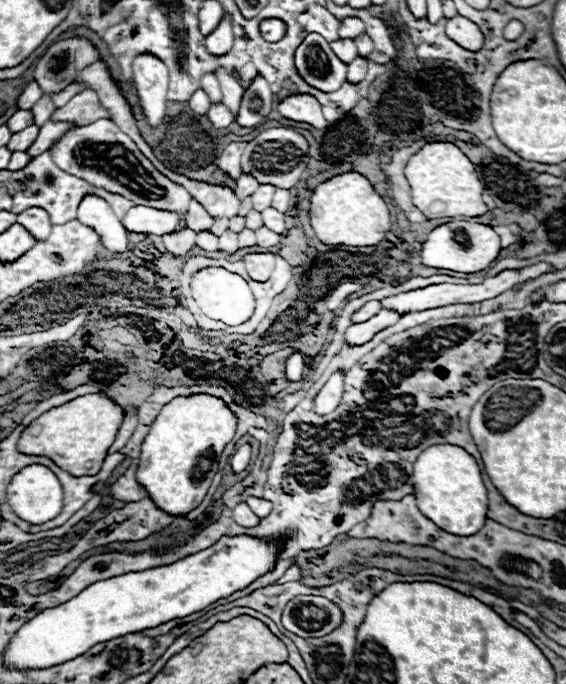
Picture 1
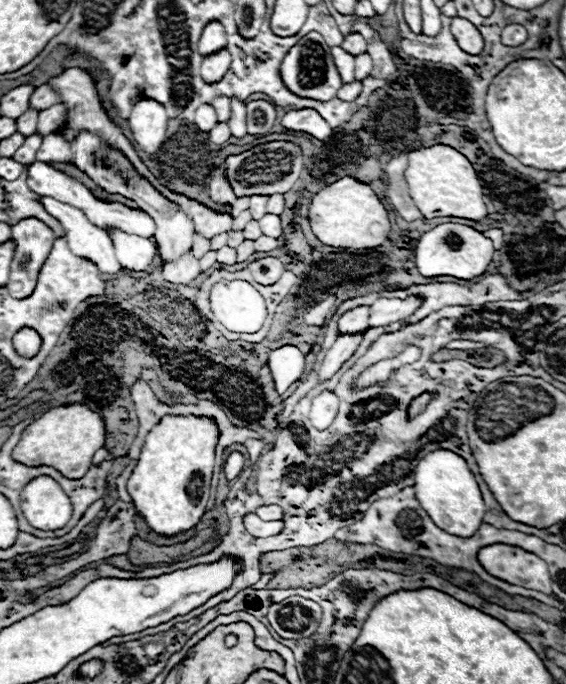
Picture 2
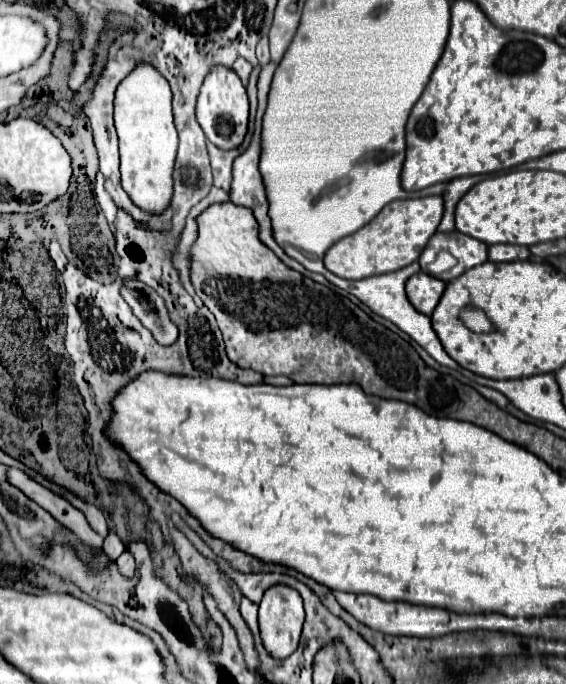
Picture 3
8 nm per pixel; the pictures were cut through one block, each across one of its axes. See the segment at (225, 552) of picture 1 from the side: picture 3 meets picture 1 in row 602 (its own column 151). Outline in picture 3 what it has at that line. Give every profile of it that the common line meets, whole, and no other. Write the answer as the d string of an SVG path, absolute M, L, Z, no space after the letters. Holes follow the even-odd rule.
M136 64L136 68L118 84L114 122L120 140L122 188L140 208L162 212L172 200L172 168L178 134L172 122L172 90L168 80L152 64Z

